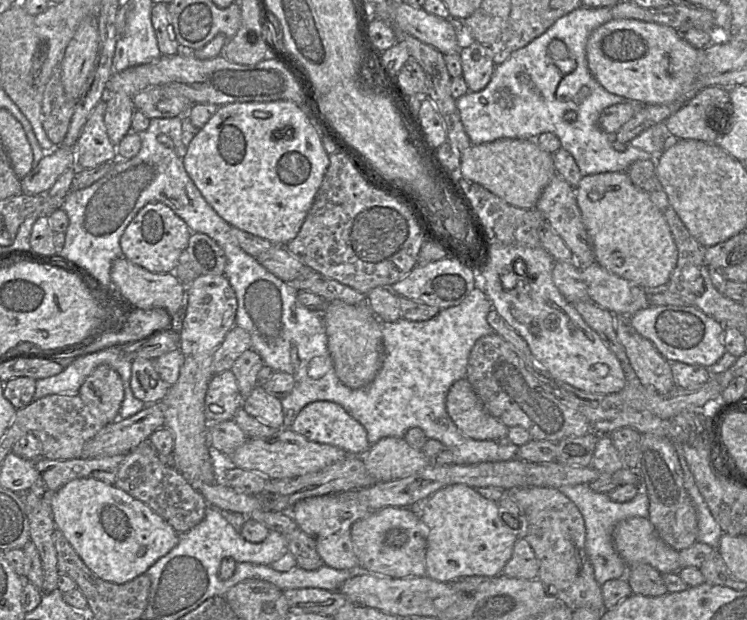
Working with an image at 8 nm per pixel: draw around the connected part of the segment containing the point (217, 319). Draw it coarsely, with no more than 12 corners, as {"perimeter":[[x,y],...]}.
{"perimeter":[[225,275],[187,286],[184,363],[169,387],[172,465],[198,491],[222,483],[205,397],[217,348],[236,325]]}

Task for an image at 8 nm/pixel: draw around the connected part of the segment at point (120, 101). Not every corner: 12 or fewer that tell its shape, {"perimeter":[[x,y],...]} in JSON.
{"perimeter":[[107,94],[104,123],[118,146],[132,131],[131,96]]}

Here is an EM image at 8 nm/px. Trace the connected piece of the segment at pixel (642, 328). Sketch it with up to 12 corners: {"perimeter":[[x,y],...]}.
{"perimeter":[[691,305],[629,317],[669,362],[709,367],[725,326]]}

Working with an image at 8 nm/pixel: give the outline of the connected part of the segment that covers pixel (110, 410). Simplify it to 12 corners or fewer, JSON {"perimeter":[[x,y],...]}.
{"perimeter":[[99,365],[79,394],[104,425],[119,418],[119,374]]}

